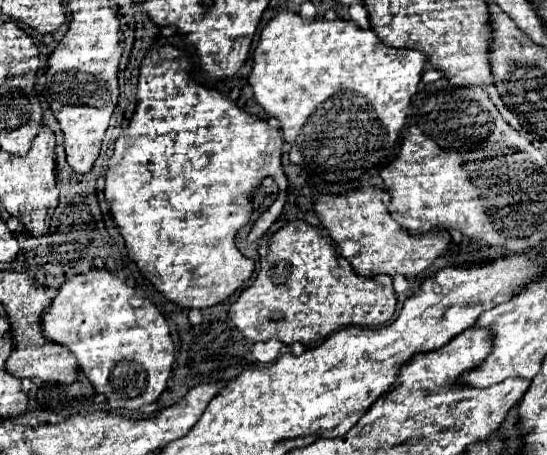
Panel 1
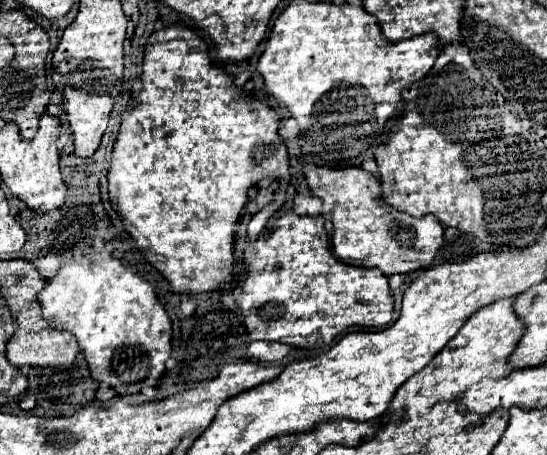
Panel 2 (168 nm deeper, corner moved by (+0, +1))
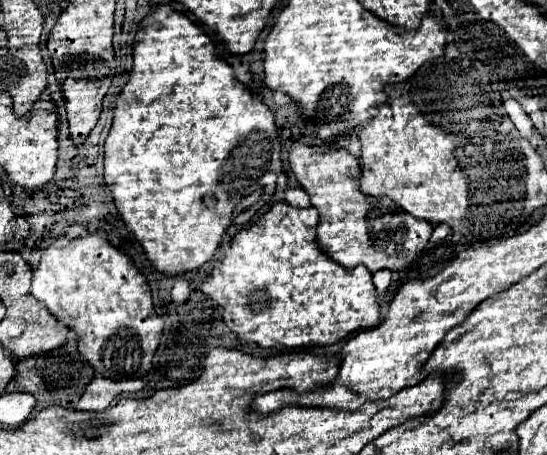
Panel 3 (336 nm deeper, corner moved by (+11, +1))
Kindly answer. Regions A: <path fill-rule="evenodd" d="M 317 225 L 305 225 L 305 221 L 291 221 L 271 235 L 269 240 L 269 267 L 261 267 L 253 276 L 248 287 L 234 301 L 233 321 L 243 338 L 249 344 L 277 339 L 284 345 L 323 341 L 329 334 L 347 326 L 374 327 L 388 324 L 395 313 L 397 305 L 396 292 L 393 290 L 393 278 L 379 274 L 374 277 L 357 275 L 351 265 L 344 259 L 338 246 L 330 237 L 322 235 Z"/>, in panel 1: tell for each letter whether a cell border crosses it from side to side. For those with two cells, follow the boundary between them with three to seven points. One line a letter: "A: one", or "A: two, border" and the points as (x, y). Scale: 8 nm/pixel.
A: one

